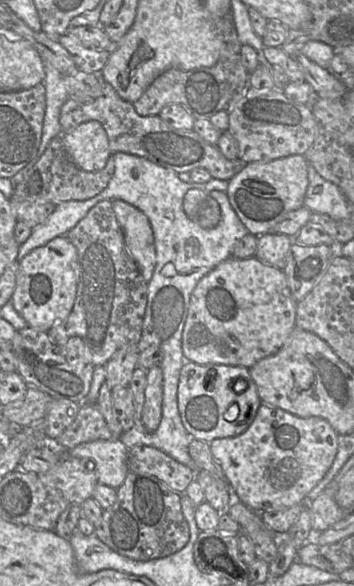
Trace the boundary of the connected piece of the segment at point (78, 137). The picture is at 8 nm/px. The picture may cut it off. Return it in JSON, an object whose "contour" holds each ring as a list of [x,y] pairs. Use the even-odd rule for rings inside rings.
{"contour":[[[98,121],[84,122],[62,137],[67,154],[84,171],[102,170],[112,155],[107,133]]]}

